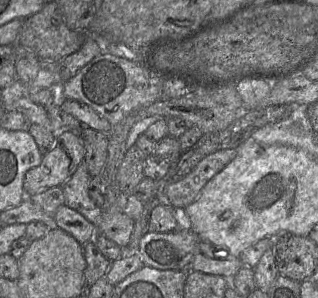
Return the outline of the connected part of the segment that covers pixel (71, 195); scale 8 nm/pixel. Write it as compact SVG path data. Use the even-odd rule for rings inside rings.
M83 161L61 187L64 194L64 205L76 210L88 221L97 225L101 219L102 208L97 206L88 194L91 177Z

